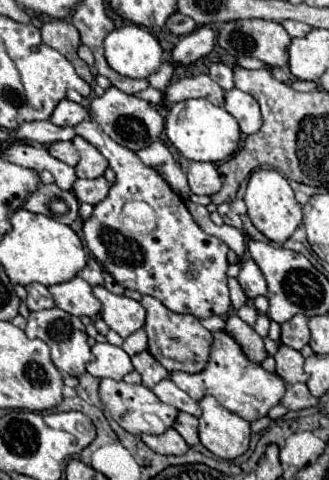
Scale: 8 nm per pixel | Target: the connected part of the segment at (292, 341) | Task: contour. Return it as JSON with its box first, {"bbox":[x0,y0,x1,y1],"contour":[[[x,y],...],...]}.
{"bbox":[281,315,309,349],"contour":[[[295,315],[291,321],[281,325],[281,343],[291,347],[291,349],[303,349],[309,343],[309,327],[307,327],[307,317]]]}

